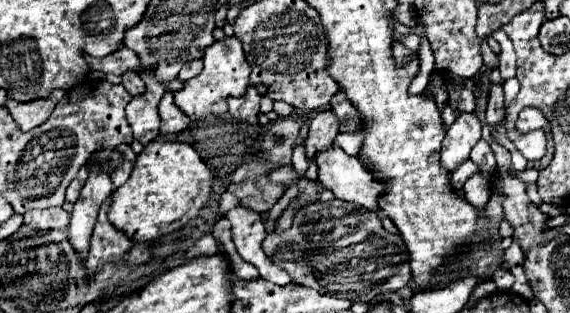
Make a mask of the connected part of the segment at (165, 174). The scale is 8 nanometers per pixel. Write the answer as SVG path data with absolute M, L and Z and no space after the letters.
M151 142L137 156L131 178L113 192L109 222L131 242L151 242L197 218L211 194L213 174L189 144Z

